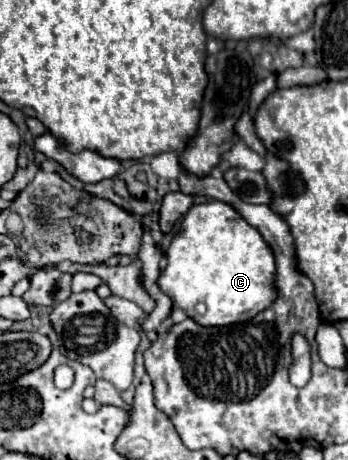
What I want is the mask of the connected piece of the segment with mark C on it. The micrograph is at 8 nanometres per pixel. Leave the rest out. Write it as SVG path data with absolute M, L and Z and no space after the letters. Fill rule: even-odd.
M215 200L189 208L181 222L181 232L177 232L167 250L167 268L157 284L195 322L203 326L229 326L251 320L275 302L275 272L275 254L259 236L259 230L251 228L231 204ZM197 302L207 304L205 314L195 312Z

